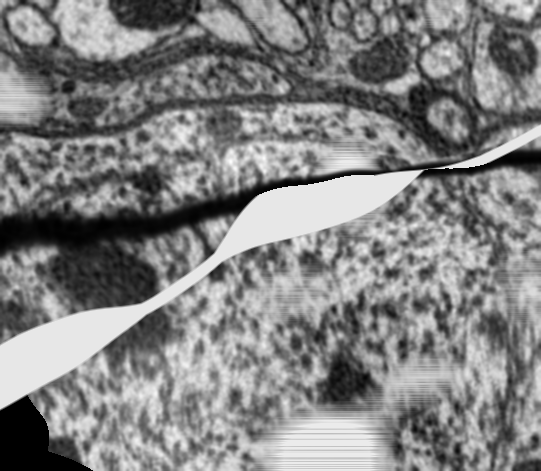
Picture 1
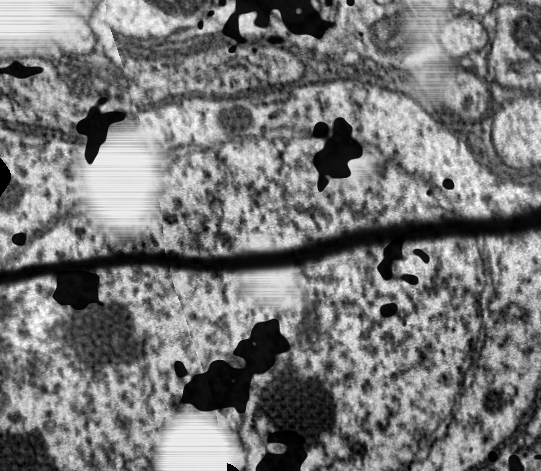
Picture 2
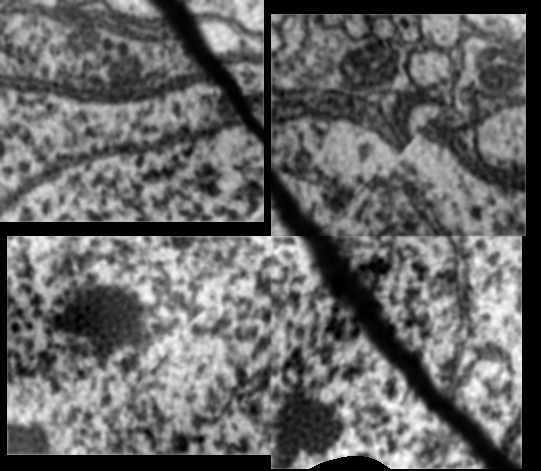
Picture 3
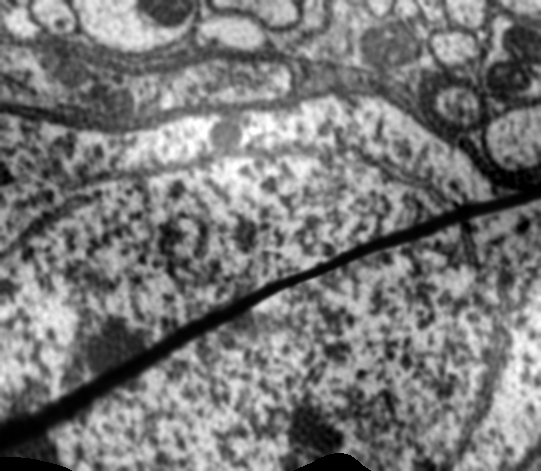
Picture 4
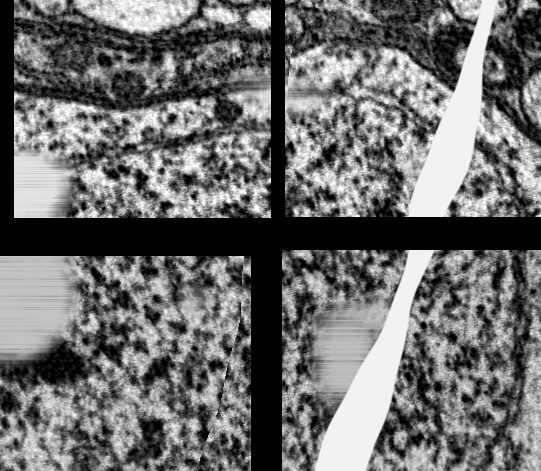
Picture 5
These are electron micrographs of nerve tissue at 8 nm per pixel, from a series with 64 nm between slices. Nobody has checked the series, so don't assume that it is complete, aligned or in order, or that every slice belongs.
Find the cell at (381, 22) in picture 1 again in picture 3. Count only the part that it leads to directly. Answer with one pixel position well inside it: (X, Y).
(382, 26)

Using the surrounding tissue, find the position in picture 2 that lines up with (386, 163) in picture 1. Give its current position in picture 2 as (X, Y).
(383, 170)

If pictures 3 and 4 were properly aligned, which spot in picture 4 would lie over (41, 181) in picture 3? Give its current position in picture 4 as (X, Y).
(67, 211)

